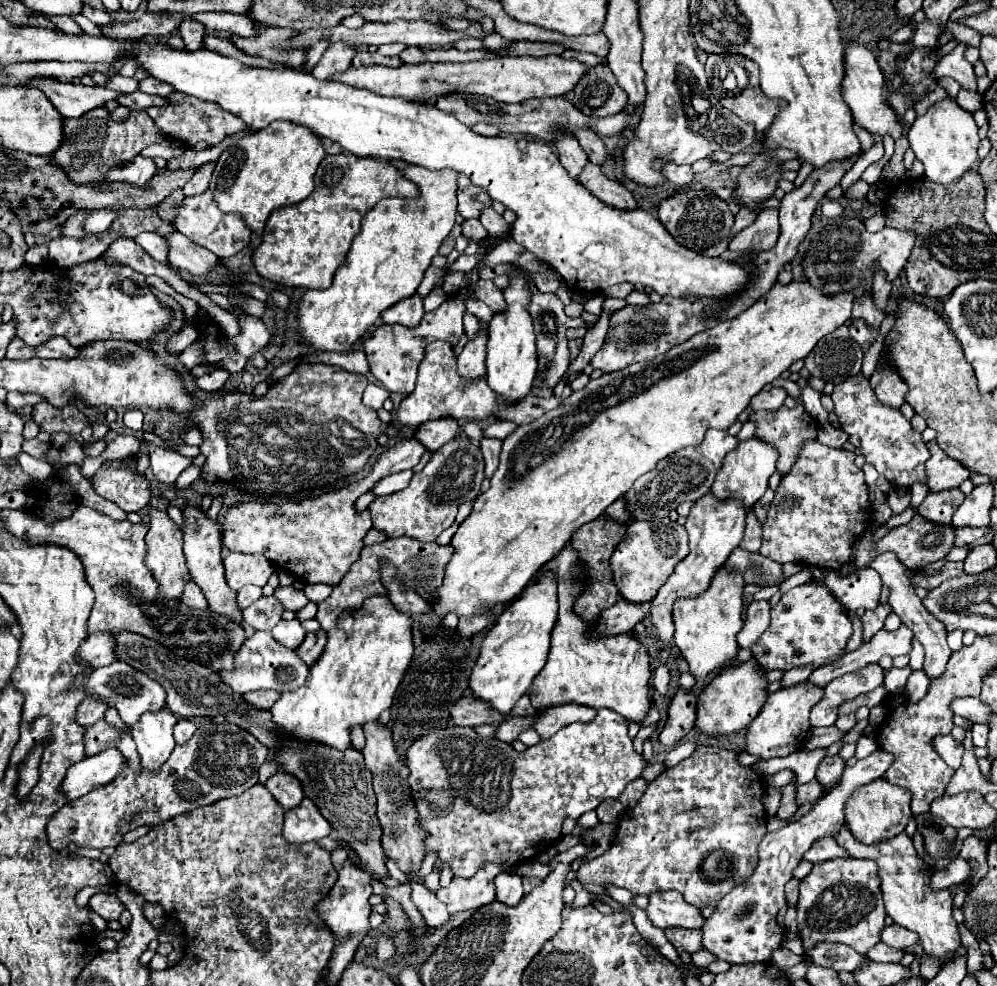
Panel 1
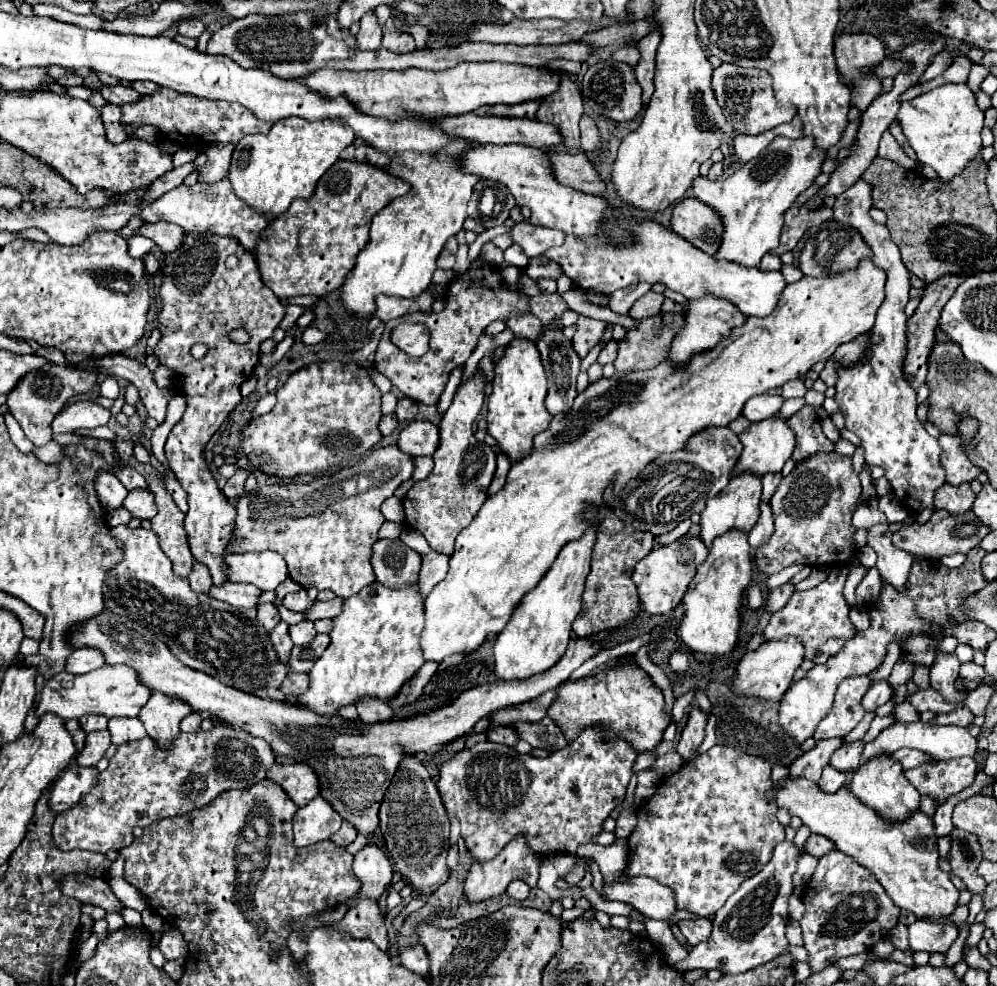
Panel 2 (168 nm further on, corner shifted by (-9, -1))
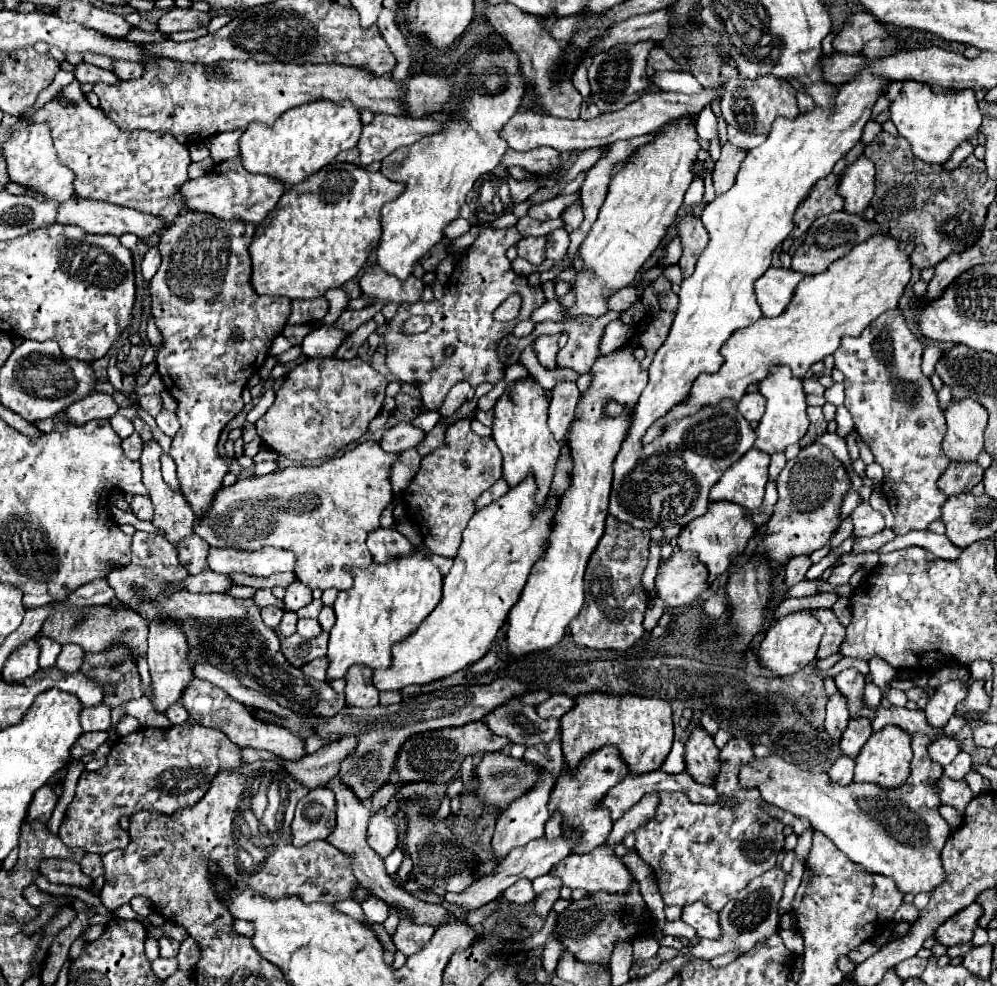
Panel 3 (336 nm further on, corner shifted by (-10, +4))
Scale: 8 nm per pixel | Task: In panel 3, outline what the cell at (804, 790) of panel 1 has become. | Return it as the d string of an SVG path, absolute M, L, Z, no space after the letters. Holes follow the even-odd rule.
M841 756L833 766L831 770L827 772L829 778L833 782L839 782L839 784L851 784L853 780L853 766L855 766L855 760L849 758L849 756Z

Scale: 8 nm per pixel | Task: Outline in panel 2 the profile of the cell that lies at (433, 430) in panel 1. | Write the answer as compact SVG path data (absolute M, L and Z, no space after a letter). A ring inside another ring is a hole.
M412 421L398 435L398 449L416 457L416 455L432 455L440 443L440 431L434 423L428 421Z

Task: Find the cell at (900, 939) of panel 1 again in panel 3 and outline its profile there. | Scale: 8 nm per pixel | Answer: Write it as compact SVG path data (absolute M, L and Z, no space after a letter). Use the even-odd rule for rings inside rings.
M969 904L965 910L953 914L949 920L945 920L935 930L935 940L945 946L955 946L969 942L973 936L973 930L977 928L977 918L981 916L981 906Z

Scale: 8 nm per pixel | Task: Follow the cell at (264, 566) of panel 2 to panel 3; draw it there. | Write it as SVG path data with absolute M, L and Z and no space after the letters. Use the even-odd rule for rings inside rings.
M265 546L257 552L233 550L233 548L211 548L207 556L209 568L221 574L241 572L247 576L267 578L281 572L291 572L295 564L295 556L289 550L279 550Z

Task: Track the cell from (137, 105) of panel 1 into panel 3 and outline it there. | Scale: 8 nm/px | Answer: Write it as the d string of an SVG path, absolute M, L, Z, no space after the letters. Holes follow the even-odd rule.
M81 64L75 68L75 78L83 84L83 82L91 82L91 84L97 84L97 82L105 82L105 84L117 84L119 78L109 72L109 70L103 70L103 68L97 68L93 64Z

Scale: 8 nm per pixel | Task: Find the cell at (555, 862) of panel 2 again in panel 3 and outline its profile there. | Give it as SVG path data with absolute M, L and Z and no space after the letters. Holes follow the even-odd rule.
M555 811L545 824L545 837L547 840L553 840L562 834L561 830L562 816L559 811Z

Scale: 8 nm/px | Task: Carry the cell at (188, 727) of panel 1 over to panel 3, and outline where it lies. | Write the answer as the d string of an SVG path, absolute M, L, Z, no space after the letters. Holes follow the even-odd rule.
M173 704L173 708L169 708L167 712L167 718L171 724L185 724L189 720L189 712L183 704Z

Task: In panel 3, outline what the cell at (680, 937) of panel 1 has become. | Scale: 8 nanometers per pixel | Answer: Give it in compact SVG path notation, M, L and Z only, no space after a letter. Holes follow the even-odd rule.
M701 902L685 906L681 920L685 924L693 926L699 938L717 938L717 936L721 936L717 912L705 908L705 904L701 904Z

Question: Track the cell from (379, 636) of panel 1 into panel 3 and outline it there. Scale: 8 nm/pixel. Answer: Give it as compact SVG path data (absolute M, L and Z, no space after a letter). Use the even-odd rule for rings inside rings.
M421 552L391 560L387 564L373 562L365 570L353 570L353 574L353 588L339 592L333 604L337 622L329 636L327 684L337 678L345 678L353 664L361 664L371 670L391 668L391 646L409 638L433 612L441 598L443 576L439 568L433 566Z

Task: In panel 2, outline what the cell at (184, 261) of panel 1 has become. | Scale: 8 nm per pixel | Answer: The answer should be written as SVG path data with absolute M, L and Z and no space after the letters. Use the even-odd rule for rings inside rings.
M164 221L142 223L142 227L138 229L138 235L152 239L162 249L162 253L170 253L170 251L178 249L184 239L184 231L180 229L180 225L172 225L172 223L164 223Z

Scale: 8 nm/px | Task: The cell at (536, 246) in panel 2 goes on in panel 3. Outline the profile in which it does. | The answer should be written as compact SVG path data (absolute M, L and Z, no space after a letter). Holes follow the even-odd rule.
M557 228L553 232L549 232L545 242L545 256L553 262L561 262L563 256L567 254L567 246L569 246L569 234L565 228Z

